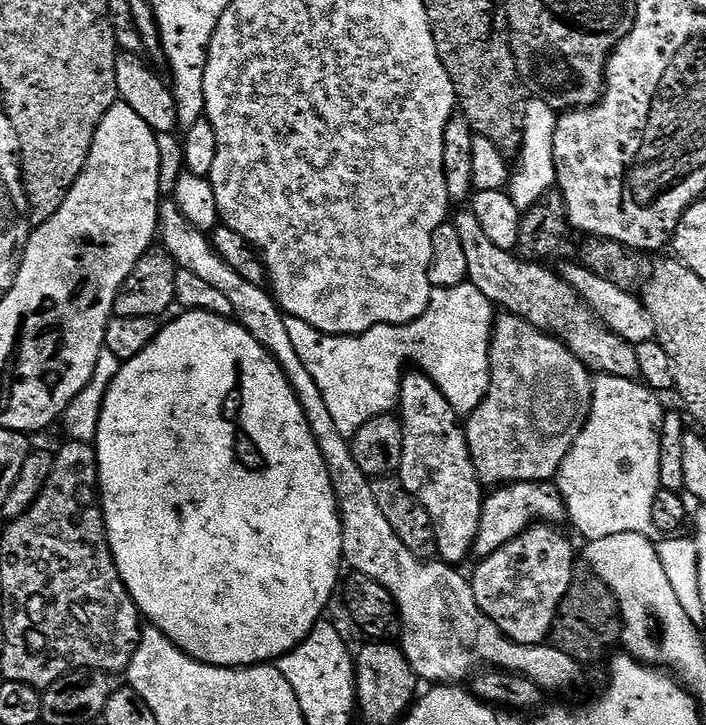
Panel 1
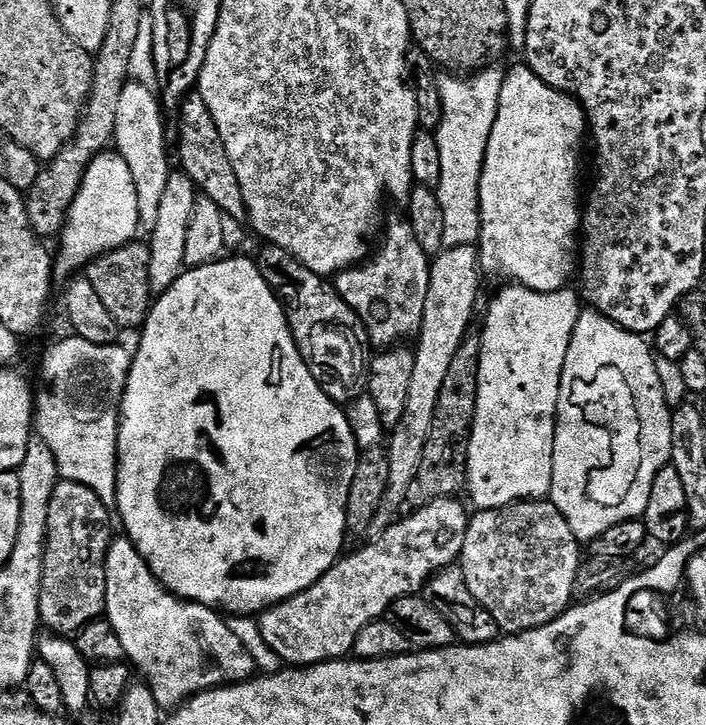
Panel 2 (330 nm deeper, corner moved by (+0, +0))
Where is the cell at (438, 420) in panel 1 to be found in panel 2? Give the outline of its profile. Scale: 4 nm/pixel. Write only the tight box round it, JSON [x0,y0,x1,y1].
[334,219,432,350]

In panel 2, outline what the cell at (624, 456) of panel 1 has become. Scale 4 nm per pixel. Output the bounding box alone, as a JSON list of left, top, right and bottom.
[550,310,672,542]

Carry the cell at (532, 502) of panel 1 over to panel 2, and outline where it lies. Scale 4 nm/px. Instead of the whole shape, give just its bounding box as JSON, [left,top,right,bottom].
[258,498,470,666]

